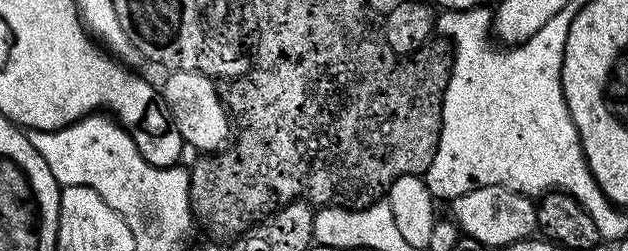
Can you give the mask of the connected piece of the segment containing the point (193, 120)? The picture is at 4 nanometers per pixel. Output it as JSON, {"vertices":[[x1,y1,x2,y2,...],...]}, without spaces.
{"vertices":[[171,70,167,75,170,76,166,84,161,84,160,94,170,113,173,130,180,133,183,144,190,146,191,143,195,152,213,153,219,150,231,138,232,120,221,94,217,90,214,92,215,80,200,71]]}

